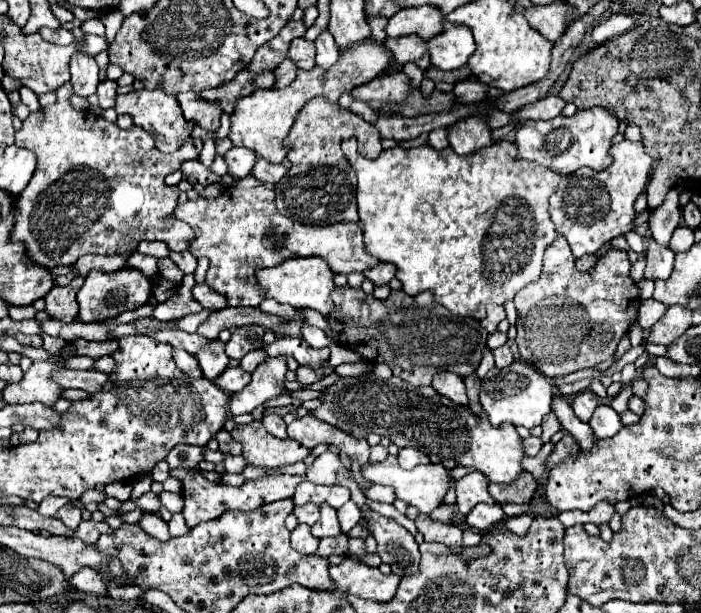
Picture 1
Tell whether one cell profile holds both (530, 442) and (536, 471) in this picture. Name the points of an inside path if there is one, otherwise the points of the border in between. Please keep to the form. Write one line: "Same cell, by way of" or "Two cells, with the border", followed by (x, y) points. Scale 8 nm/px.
Two cells, with the border (526, 457), (535, 457), (535, 455), (539, 453), (541, 447), (544, 444)

